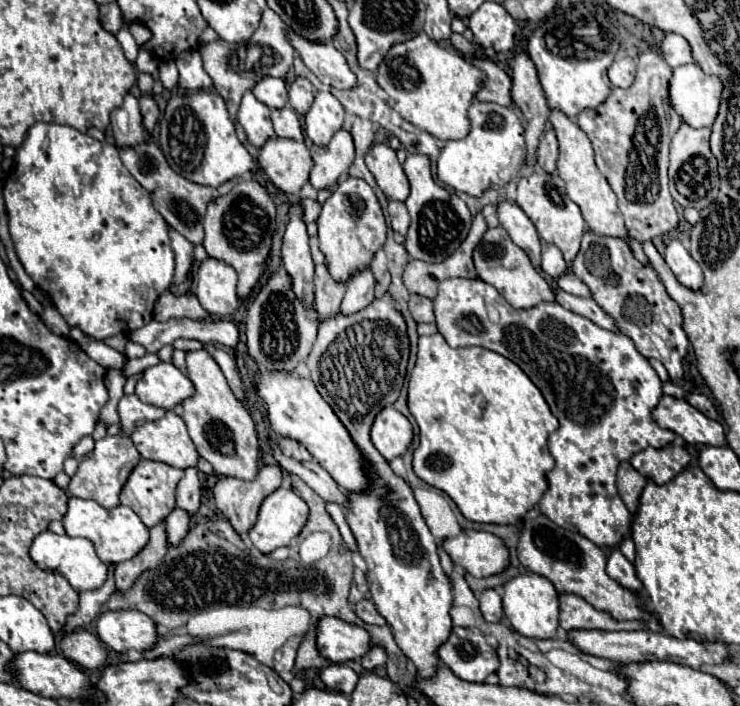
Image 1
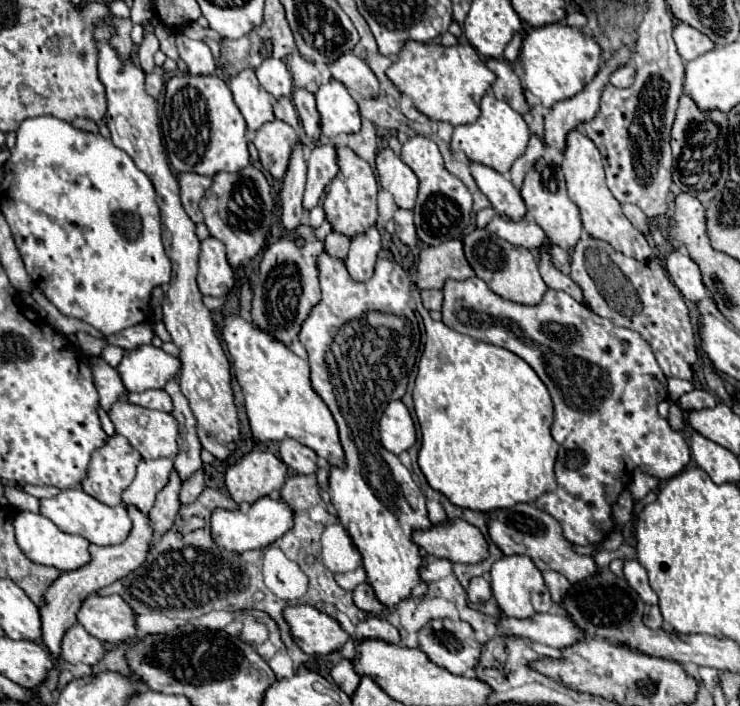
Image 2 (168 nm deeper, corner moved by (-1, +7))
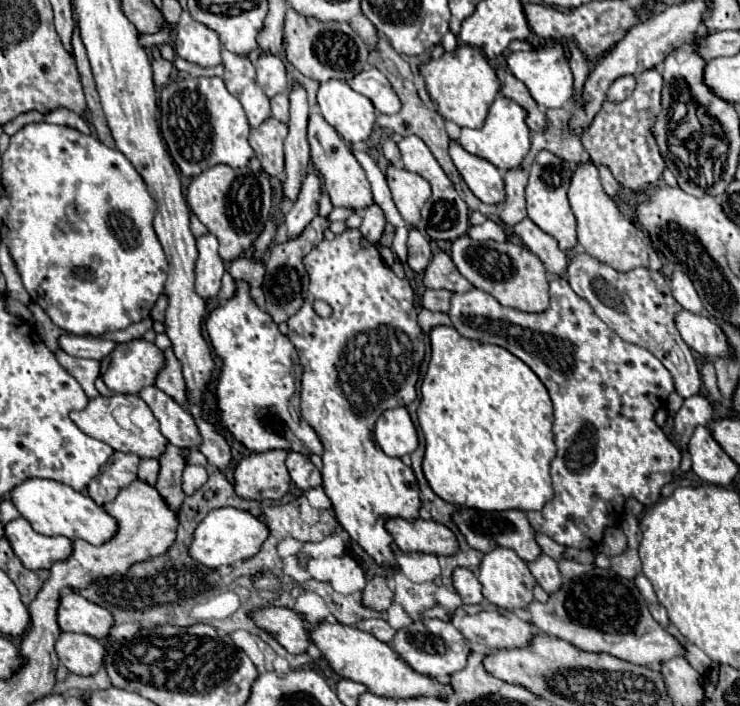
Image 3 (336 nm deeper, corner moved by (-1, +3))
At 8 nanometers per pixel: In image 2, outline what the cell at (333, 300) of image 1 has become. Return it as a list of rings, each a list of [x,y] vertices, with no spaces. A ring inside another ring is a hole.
[[[329,233],[325,239],[325,251],[327,255],[335,255],[335,259],[345,259],[349,251],[351,237],[345,237],[341,233]]]

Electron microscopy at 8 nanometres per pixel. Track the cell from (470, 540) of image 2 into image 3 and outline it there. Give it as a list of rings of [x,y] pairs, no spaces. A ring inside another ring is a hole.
[[[395,517],[395,519],[387,519],[385,527],[391,533],[393,543],[401,551],[419,551],[433,555],[457,553],[455,535],[441,523]]]

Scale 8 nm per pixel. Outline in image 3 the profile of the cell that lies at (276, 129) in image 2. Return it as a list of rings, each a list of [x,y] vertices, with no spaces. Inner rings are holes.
[[[269,117],[259,127],[251,129],[249,145],[253,147],[261,167],[271,177],[281,177],[285,171],[283,165],[283,141],[287,137],[287,125]]]

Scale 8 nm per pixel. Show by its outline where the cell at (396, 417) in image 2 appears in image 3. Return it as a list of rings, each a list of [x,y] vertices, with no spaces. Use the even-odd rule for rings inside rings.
[[[405,407],[389,409],[377,419],[375,441],[391,457],[403,457],[417,449],[417,431]]]

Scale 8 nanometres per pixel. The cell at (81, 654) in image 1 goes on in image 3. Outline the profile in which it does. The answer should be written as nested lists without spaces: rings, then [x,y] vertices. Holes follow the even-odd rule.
[[[61,633],[55,641],[59,661],[75,675],[93,675],[103,665],[103,645],[83,633]]]

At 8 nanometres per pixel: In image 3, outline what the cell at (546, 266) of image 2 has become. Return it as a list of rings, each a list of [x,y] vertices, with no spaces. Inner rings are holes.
[[[525,217],[521,223],[517,223],[513,227],[513,231],[523,239],[527,249],[543,261],[543,265],[549,273],[563,275],[567,271],[567,265],[569,265],[567,255],[559,249],[557,241],[551,235],[547,235],[545,231],[541,231],[529,217]]]

